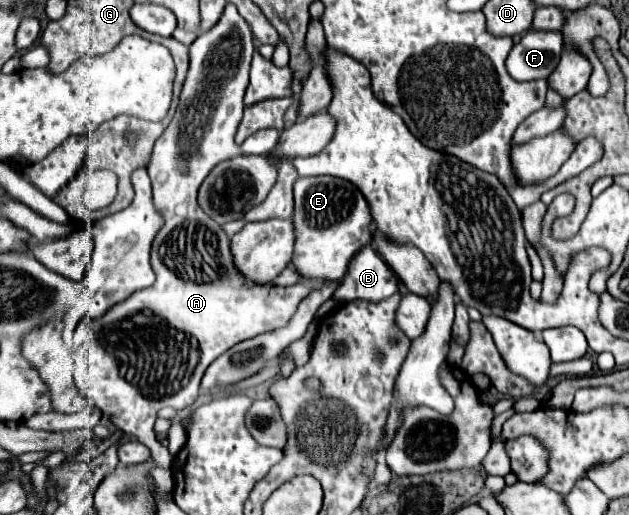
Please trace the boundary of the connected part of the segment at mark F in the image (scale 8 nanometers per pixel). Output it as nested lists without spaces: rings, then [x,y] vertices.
[[[530,29],[520,43],[516,43],[506,59],[506,69],[516,81],[546,79],[558,65],[562,53],[562,35],[536,33]]]

